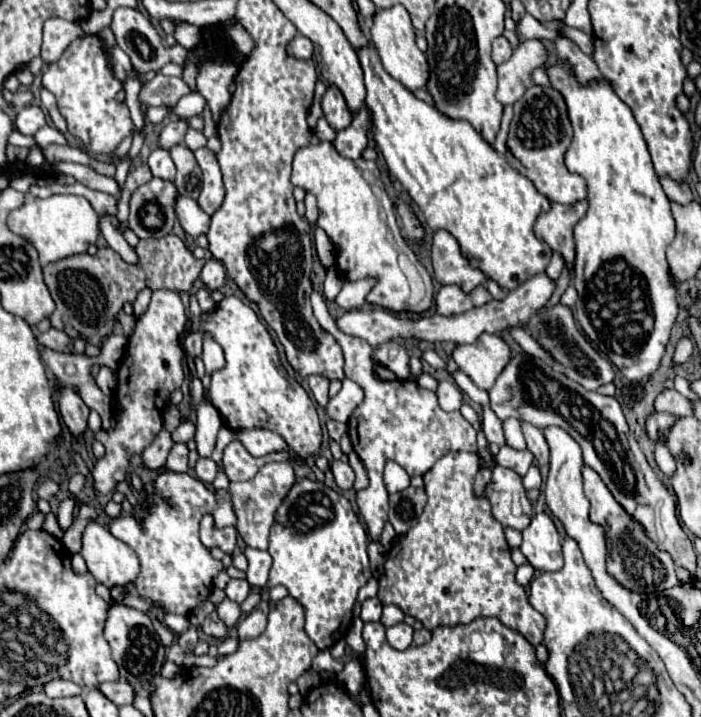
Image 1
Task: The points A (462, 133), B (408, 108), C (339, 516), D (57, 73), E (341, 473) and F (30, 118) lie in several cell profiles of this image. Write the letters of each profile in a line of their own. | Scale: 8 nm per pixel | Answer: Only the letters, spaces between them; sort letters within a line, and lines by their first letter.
A B
C
D
E
F

